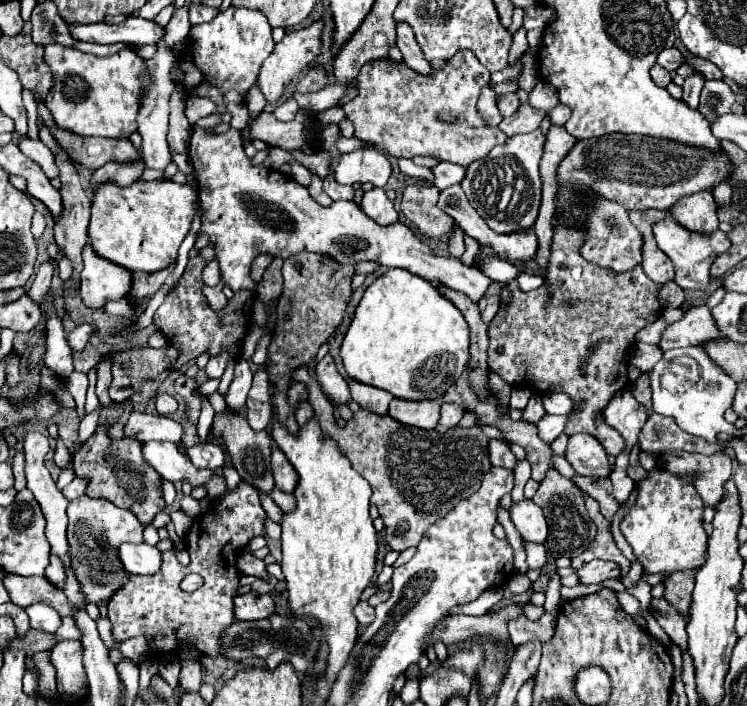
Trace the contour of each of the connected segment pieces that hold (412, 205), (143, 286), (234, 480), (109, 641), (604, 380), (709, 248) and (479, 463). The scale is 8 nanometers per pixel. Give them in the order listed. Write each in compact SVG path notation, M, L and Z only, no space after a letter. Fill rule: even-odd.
M407 186L403 192L401 210L427 238L441 238L449 234L455 220L437 208L439 190L435 186Z
M167 268L165 272L153 272L153 274L133 272L133 288L131 288L133 296L151 296L151 294L155 294L163 286L169 272L171 272L171 268Z
M225 452L225 466L223 466L223 476L225 476L225 480L227 480L227 488L229 490L233 490L233 488L237 488L237 484L239 484L239 474L237 474L237 470L235 470L235 466L233 466L233 462L231 462L231 456Z
M99 616L99 618L97 618L97 626L99 626L99 634L101 634L103 642L107 644L107 648L113 648L113 646L115 646L115 640L113 640L113 636L111 636L109 618L107 618L107 616Z
M579 220L573 222L557 222L553 228L553 244L551 244L551 256L549 266L545 270L545 284L537 290L523 292L517 284L517 280L509 282L511 300L507 306L503 306L489 326L489 368L499 374L507 384L513 382L529 382L540 393L567 392L573 402L585 400L585 406L579 414L571 416L571 420L565 426L565 434L573 436L579 432L587 432L595 436L607 450L609 456L617 458L625 450L625 440L619 432L609 428L599 412L603 408L603 402L607 402L615 392L625 388L629 384L627 378L627 366L629 366L629 352L635 346L635 334L653 324L661 316L661 300L659 290L661 284L655 284L643 270L641 264L637 264L629 272L613 272L609 268L599 268L593 262L587 262L581 256L581 246L585 244L587 234L585 226Z
M667 216L665 220L657 222L653 226L653 234L655 240L659 244L659 248L673 260L675 264L675 282L683 288L683 290L697 290L697 292L707 292L711 286L711 266L715 262L717 256L725 254L731 248L731 242L727 238L725 232L717 230L709 236L701 236L695 232L689 232L685 228L681 228L677 222L673 222L671 216Z
M299 366L295 370L295 380L303 382L309 386L309 404L315 410L315 420L321 426L321 432L327 440L335 440L337 448L341 452L345 452L345 456L351 462L351 468L357 470L373 488L373 496L371 496L371 504L377 506L383 522L385 522L385 542L391 546L391 550L403 552L409 546L417 546L421 536L425 534L425 530L439 520L441 516L445 516L451 508L455 508L463 498L471 496L473 492L477 492L477 488L481 486L481 478L489 472L491 464L489 464L489 452L487 452L487 442L489 438L481 432L479 426L471 426L471 428L455 428L455 430L447 430L443 434L435 432L435 430L421 430L421 428L413 428L407 424L401 424L397 420L393 420L391 416L381 416L369 410L359 410L353 414L353 418L347 422L345 428L339 428L335 418L333 418L333 406L329 406L329 400L325 398L325 394L321 394L321 388L317 384L317 380L313 380L307 372L307 366Z

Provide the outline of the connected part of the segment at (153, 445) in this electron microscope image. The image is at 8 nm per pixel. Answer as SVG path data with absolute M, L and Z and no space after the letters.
M145 442L143 458L163 478L167 478L171 482L185 478L193 486L203 486L211 476L209 470L203 470L203 472L195 470L195 466L185 460L185 456L177 450L177 444L173 444L173 442Z

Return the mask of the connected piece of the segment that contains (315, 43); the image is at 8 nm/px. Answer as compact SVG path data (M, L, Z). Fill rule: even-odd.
M317 20L313 22L309 28L303 28L303 30L293 30L293 32L287 32L285 38L281 42L275 44L273 52L269 54L269 58L265 60L265 64L261 66L261 72L259 72L259 78L257 78L257 84L259 88L263 90L265 98L269 104L275 104L281 94L283 94L283 88L309 64L317 58L317 54L321 52L321 34L323 34L323 28L325 28L325 22L323 20Z

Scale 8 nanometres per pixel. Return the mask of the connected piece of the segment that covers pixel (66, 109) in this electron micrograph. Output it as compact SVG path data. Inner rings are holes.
M59 44L45 46L45 62L53 72L53 88L45 100L59 128L79 136L129 138L137 132L137 112L143 92L153 82L147 74L145 60L131 50L107 58L85 54L77 48Z

